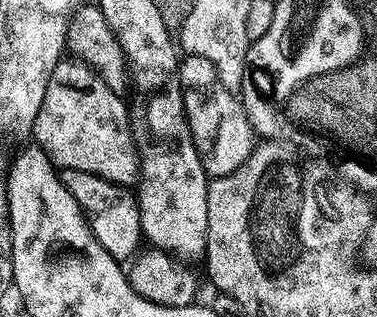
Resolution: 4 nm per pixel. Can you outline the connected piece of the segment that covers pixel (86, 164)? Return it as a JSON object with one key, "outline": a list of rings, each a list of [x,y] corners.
{"outline":[[[74,58],[60,59],[53,74],[49,74],[33,140],[59,170],[97,174],[124,186],[134,185],[139,175],[139,154],[135,151],[124,97],[114,92],[88,64]]]}

